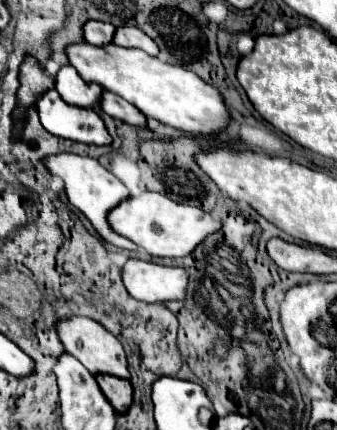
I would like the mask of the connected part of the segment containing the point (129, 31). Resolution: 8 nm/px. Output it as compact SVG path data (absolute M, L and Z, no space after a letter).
M119 26L115 30L113 42L119 44L119 46L127 46L127 48L141 48L143 52L147 52L151 56L159 54L157 44L143 30L139 30L137 26Z

